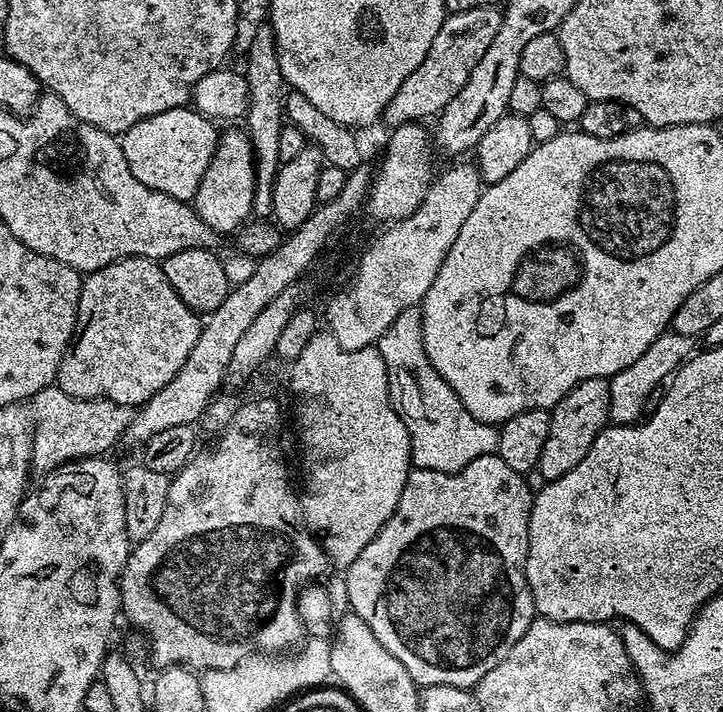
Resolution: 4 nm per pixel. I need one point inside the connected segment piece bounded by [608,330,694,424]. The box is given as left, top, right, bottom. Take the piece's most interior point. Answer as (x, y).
(629, 389)

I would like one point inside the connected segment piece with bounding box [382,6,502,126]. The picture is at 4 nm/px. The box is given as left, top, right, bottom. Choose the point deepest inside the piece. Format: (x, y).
(464, 36)

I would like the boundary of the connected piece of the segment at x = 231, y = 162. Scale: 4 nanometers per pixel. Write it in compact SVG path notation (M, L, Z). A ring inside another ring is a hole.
M232 128L229 132L221 131L216 141L216 149L210 158L210 164L206 166L206 172L202 174L202 180L198 182L198 190L194 197L194 209L198 217L210 226L216 233L235 233L249 223L253 215L252 203L254 202L255 190L255 158L252 153L251 139L247 131L240 128Z

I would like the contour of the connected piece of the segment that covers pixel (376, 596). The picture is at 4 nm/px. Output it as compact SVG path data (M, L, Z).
M497 454L491 456L483 456L482 458L474 458L474 462L470 462L460 472L435 472L434 470L422 470L421 468L413 468L406 478L406 486L402 490L402 498L398 498L398 506L394 510L394 514L385 524L380 527L374 539L366 546L366 550L362 550L362 554L358 554L358 558L354 558L354 562L349 564L344 576L344 592L348 595L348 604L351 611L362 620L373 632L374 637L394 656L402 662L410 678L417 686L454 686L458 688L471 689L478 681L484 677L490 670L494 670L494 666L498 666L498 662L502 662L502 658L506 658L506 654L514 646L514 642L518 642L518 638L522 638L522 634L526 634L526 630L532 625L532 621L537 619L536 607L532 601L532 595L528 589L528 580L524 577L524 567L526 566L526 558L528 557L528 515L532 509L533 489L528 489L527 479L523 475L516 473L514 470L506 466L506 463Z

